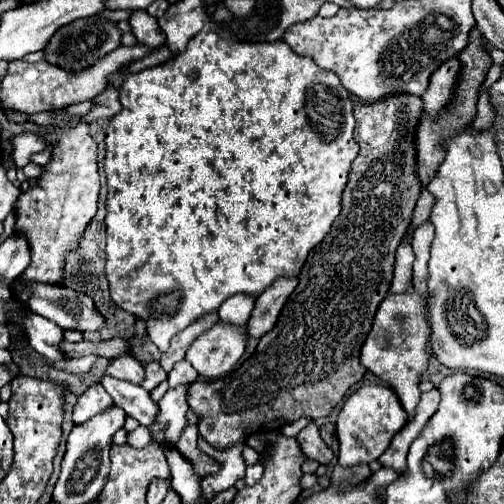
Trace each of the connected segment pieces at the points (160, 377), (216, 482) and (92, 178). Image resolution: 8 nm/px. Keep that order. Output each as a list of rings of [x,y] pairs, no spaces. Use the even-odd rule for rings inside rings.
[[[152,361],[144,367],[144,383],[140,383],[146,391],[152,391],[156,385],[160,385],[162,381],[166,381],[166,371],[162,371],[162,367],[158,365],[158,361]]]
[[[198,437],[198,447],[208,453],[210,457],[214,457],[222,469],[210,477],[204,477],[200,481],[200,491],[204,491],[204,497],[208,501],[212,501],[218,493],[226,491],[228,487],[232,487],[238,479],[244,477],[244,459],[242,459],[242,447],[244,443],[236,443],[228,449],[216,449],[210,443],[206,443],[202,437]]]
[[[78,117],[54,127],[58,137],[58,147],[54,147],[52,161],[44,167],[46,173],[38,179],[36,187],[30,187],[16,201],[16,229],[22,229],[28,237],[32,263],[20,275],[26,281],[58,283],[64,271],[64,257],[68,251],[76,249],[80,237],[84,235],[90,219],[96,215],[100,175],[96,165],[96,143],[88,133],[88,125],[80,123]]]

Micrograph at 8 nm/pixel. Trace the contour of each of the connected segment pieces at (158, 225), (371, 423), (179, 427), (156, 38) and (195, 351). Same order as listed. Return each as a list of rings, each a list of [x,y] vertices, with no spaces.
[[[202,29],[188,49],[164,65],[144,69],[130,75],[120,89],[122,111],[110,119],[106,131],[106,159],[104,171],[108,179],[106,197],[106,277],[110,283],[110,299],[116,307],[146,323],[148,339],[166,351],[170,339],[184,327],[192,325],[206,313],[214,313],[220,305],[236,295],[246,293],[258,297],[274,279],[296,277],[302,269],[308,253],[324,239],[334,219],[340,215],[342,191],[348,183],[348,171],[358,155],[358,143],[354,141],[354,115],[352,95],[340,83],[340,79],[320,69],[312,59],[296,55],[284,41],[274,43],[232,43],[220,39],[214,31]]]
[[[364,385],[356,393],[352,393],[336,423],[336,437],[340,441],[338,463],[348,467],[356,463],[370,463],[378,459],[384,449],[390,445],[392,437],[408,423],[408,413],[402,409],[398,395],[384,385]]]
[[[188,387],[168,389],[166,395],[158,401],[160,413],[156,415],[156,427],[150,427],[150,437],[160,447],[176,447],[184,427],[186,427],[186,393]]]
[[[134,11],[134,15],[130,17],[130,25],[132,25],[132,33],[142,45],[150,49],[158,49],[166,43],[164,33],[158,27],[158,21],[150,17],[146,11]]]
[[[216,323],[210,331],[202,333],[186,351],[186,361],[206,381],[226,375],[242,357],[246,349],[246,327]]]

